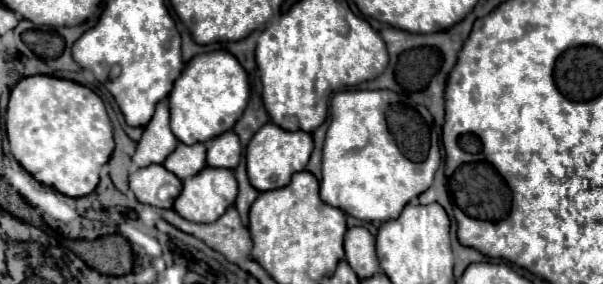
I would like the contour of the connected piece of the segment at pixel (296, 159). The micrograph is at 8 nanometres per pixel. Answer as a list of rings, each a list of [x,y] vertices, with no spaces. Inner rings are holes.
[[[266,123],[246,147],[246,167],[252,187],[258,191],[280,189],[290,183],[292,175],[306,169],[306,163],[312,153],[312,137],[304,131],[284,131],[274,123]]]

